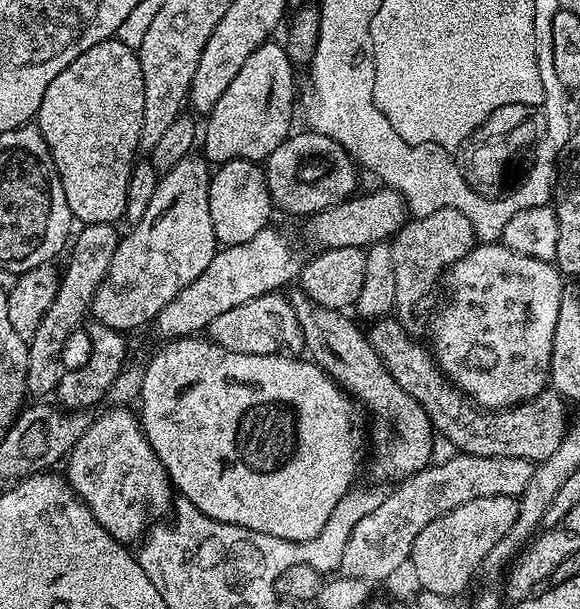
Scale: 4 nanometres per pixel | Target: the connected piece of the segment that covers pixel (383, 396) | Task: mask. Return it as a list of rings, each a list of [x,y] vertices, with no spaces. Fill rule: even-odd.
[[[295,290],[295,293],[289,296],[293,310],[297,314],[297,322],[303,331],[302,347],[308,348],[310,359],[321,371],[327,373],[352,401],[361,403],[367,407],[367,412],[371,415],[371,432],[369,428],[369,460],[371,456],[371,472],[376,476],[375,480],[379,482],[392,482],[391,480],[406,481],[413,474],[417,474],[422,468],[428,467],[432,463],[432,452],[436,439],[436,433],[431,426],[431,419],[425,414],[425,410],[389,374],[385,362],[373,350],[370,339],[358,328],[360,325],[347,317],[342,311],[333,308],[323,308],[317,302],[313,302],[305,295],[302,290]]]

